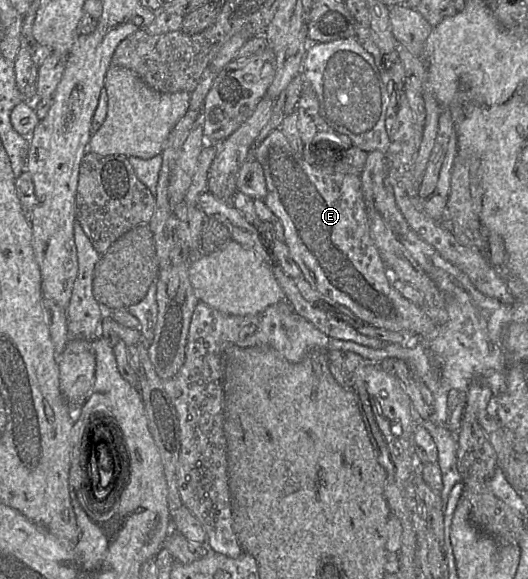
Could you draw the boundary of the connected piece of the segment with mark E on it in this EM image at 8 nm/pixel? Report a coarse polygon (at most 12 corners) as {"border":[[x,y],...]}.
{"border":[[280,128],[253,150],[289,253],[375,327],[441,326],[392,286],[360,176]]}

